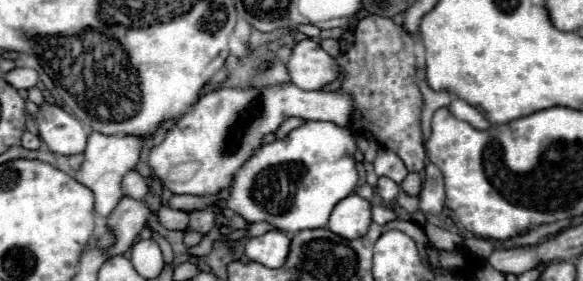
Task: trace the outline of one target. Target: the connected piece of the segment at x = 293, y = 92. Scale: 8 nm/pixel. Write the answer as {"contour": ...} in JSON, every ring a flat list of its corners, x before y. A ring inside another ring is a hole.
{"contour":[[295,84,267,86,263,90,219,88,201,96,201,100,167,132,165,140,151,148,149,168,153,176,173,194,217,194,229,188,233,174,261,146,261,138,279,128,285,118,331,120,347,126,351,120,353,98,347,92,301,90]]}

